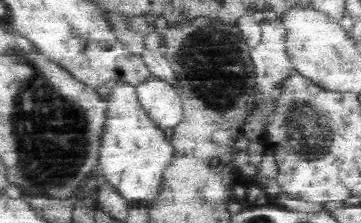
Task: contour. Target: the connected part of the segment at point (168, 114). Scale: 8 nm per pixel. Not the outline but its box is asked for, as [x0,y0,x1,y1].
[138,79,184,130]

